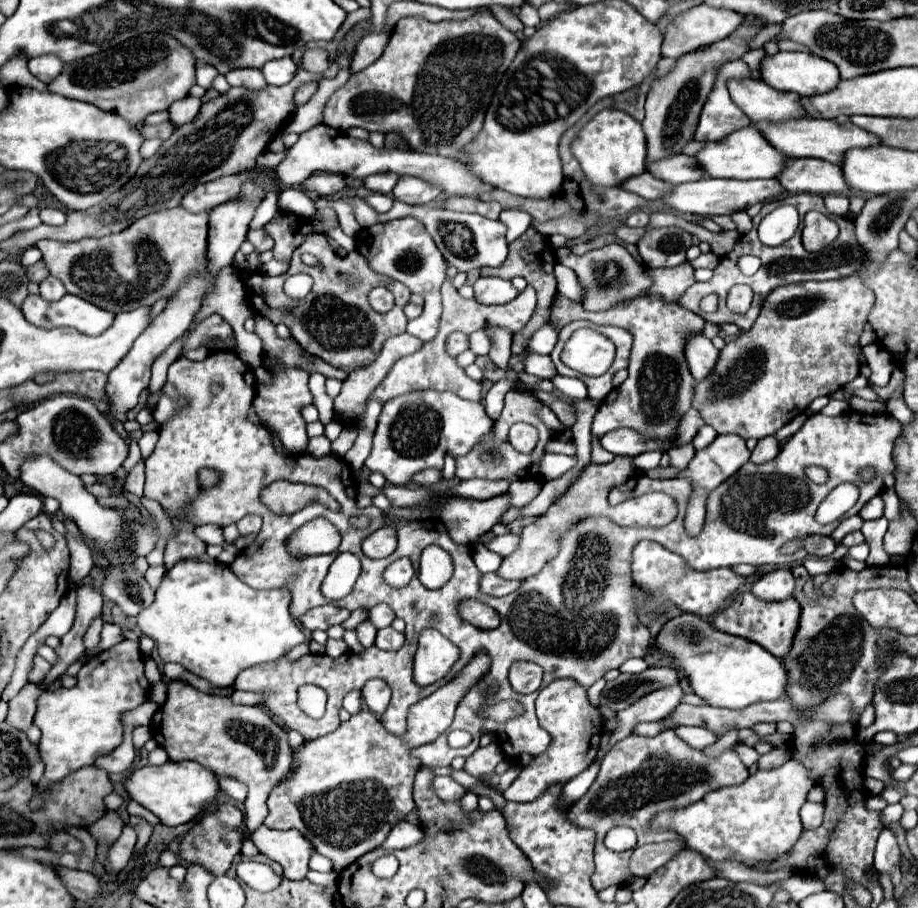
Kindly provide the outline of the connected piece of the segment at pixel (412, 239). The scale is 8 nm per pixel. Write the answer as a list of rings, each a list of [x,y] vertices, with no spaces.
[[[412,216],[396,218],[390,222],[374,224],[366,230],[360,230],[354,240],[356,240],[356,250],[368,260],[368,266],[374,272],[394,278],[394,280],[402,282],[404,286],[408,286],[412,292],[420,292],[424,296],[424,312],[418,318],[408,322],[406,332],[412,336],[418,336],[422,340],[432,340],[436,336],[438,320],[440,320],[440,312],[442,312],[440,286],[442,286],[442,280],[446,278],[448,264],[442,258],[442,254],[438,252],[434,240],[430,238],[430,234],[422,226],[422,222]]]

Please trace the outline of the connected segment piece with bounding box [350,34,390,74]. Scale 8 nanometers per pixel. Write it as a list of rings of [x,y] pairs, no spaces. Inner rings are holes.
[[[366,34],[360,42],[358,42],[358,52],[350,64],[350,72],[356,74],[358,70],[364,70],[366,66],[370,66],[374,60],[378,60],[388,44],[388,34]]]

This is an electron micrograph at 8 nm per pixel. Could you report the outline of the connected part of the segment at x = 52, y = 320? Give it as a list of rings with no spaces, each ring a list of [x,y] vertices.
[[[28,294],[20,306],[26,320],[40,328],[70,326],[86,336],[102,334],[114,320],[114,314],[94,308],[94,304],[78,296],[62,296],[58,302],[46,302],[38,294]]]

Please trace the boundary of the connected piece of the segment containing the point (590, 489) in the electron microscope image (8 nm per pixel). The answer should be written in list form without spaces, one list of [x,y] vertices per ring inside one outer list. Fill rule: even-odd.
[[[616,456],[610,464],[588,464],[580,480],[568,490],[568,494],[560,502],[550,506],[550,510],[540,518],[540,522],[532,522],[518,534],[520,536],[518,550],[502,560],[502,566],[496,570],[496,574],[504,580],[524,580],[536,574],[542,568],[542,564],[546,564],[546,560],[550,560],[550,556],[558,552],[558,536],[580,518],[606,516],[610,512],[610,504],[606,500],[608,490],[612,486],[626,482],[632,474],[634,474],[634,466],[632,466],[632,460],[626,456]]]

